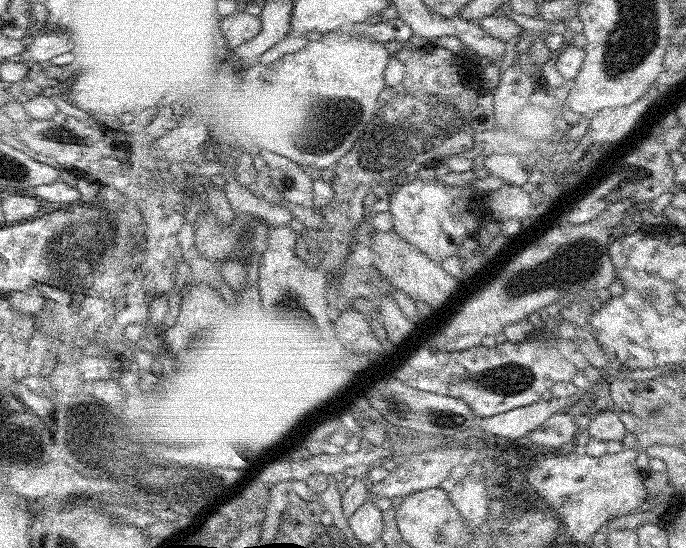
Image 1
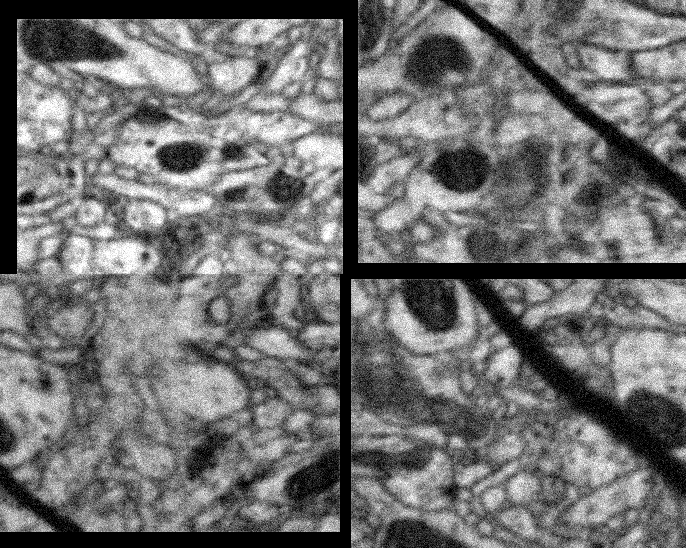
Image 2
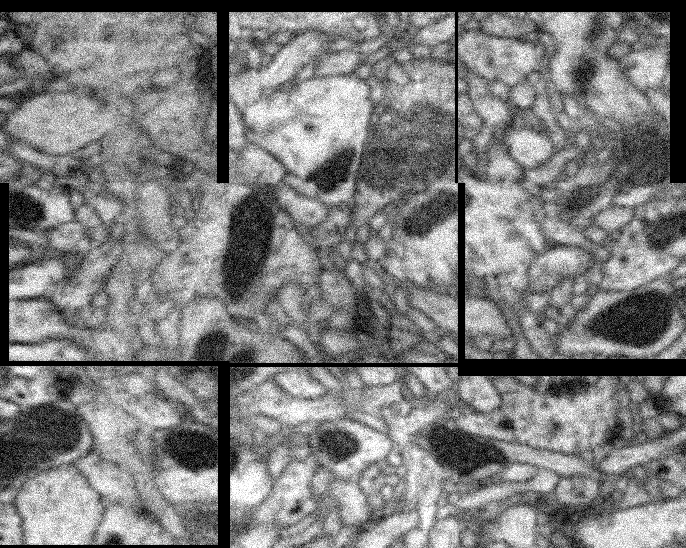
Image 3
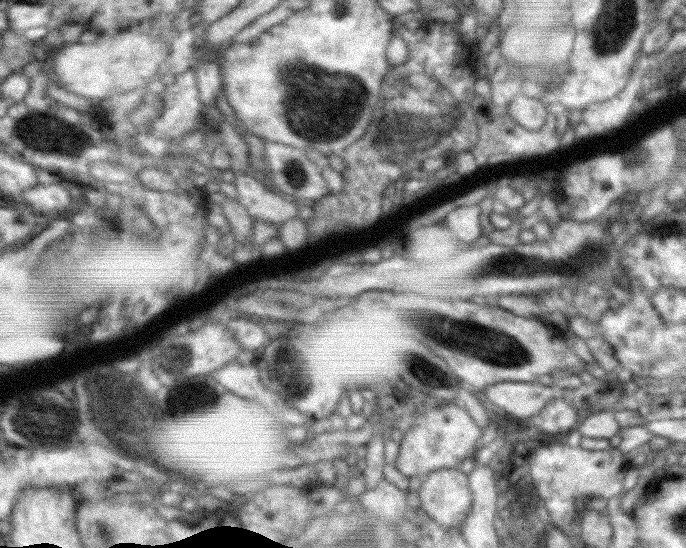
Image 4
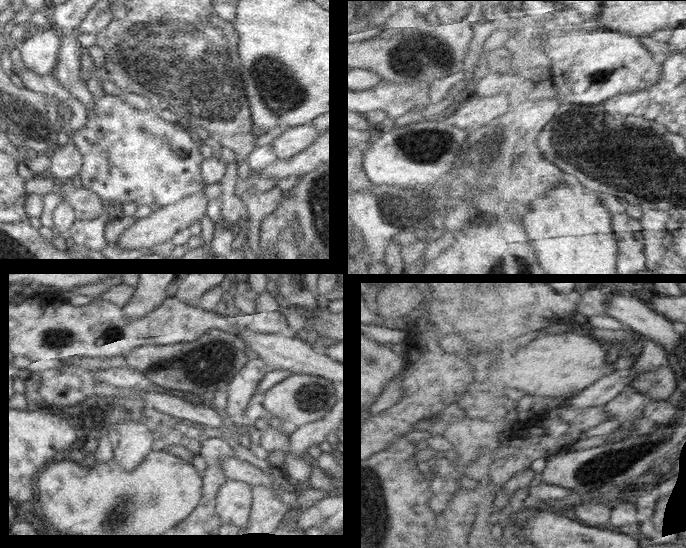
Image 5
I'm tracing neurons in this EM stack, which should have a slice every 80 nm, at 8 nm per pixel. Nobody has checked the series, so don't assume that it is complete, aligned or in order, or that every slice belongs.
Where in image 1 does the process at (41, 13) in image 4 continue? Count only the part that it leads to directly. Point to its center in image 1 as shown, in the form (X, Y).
(44, 47)

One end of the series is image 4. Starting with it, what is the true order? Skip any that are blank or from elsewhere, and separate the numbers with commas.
4, 1, 2, 5, 3

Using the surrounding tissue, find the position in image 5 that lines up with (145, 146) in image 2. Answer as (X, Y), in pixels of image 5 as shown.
(26, 329)

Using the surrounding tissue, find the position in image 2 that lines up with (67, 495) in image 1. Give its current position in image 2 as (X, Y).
(584, 245)

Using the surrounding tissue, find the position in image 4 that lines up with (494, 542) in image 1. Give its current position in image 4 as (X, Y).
(501, 524)

